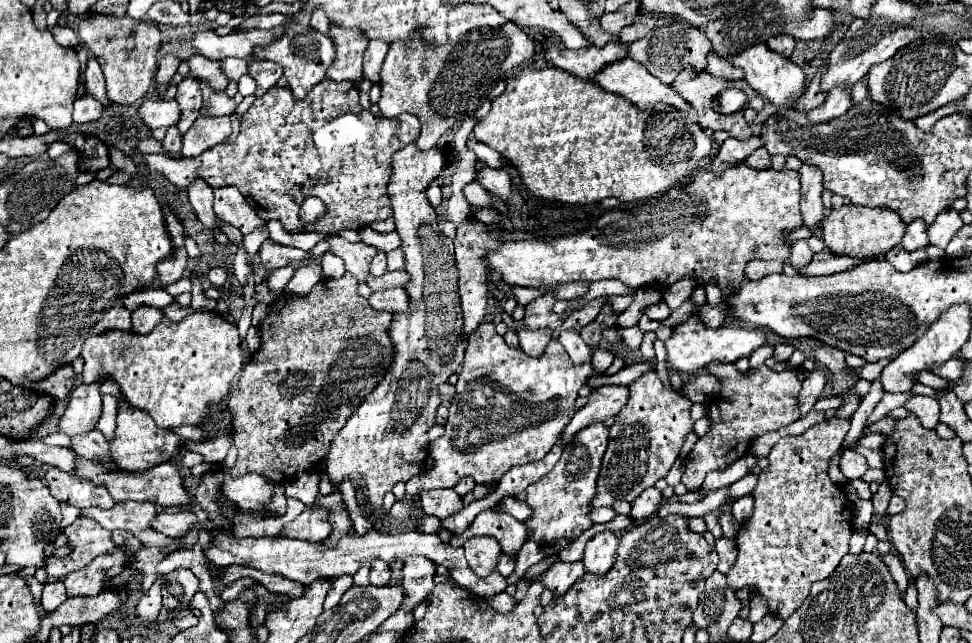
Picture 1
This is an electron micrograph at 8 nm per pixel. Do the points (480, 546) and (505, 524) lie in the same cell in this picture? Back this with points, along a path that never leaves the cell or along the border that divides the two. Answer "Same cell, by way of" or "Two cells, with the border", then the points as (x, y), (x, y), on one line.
Two cells, with the border (462, 547), (469, 539), (471, 539), (471, 537), (493, 536), (495, 537), (495, 539), (497, 539), (498, 542), (500, 542), (502, 551)

